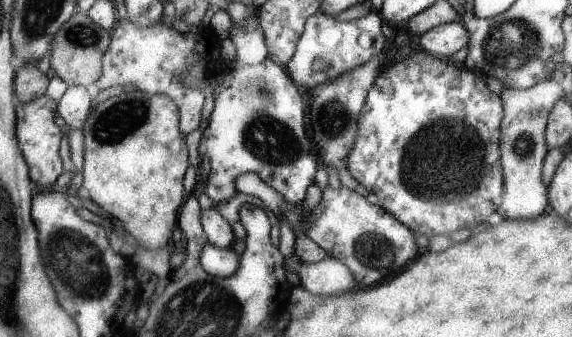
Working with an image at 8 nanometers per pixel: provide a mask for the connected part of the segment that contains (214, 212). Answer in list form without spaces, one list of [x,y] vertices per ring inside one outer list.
[[[215,205],[202,211],[201,222],[201,231],[206,234],[207,242],[221,249],[232,249],[237,241],[235,232]]]

